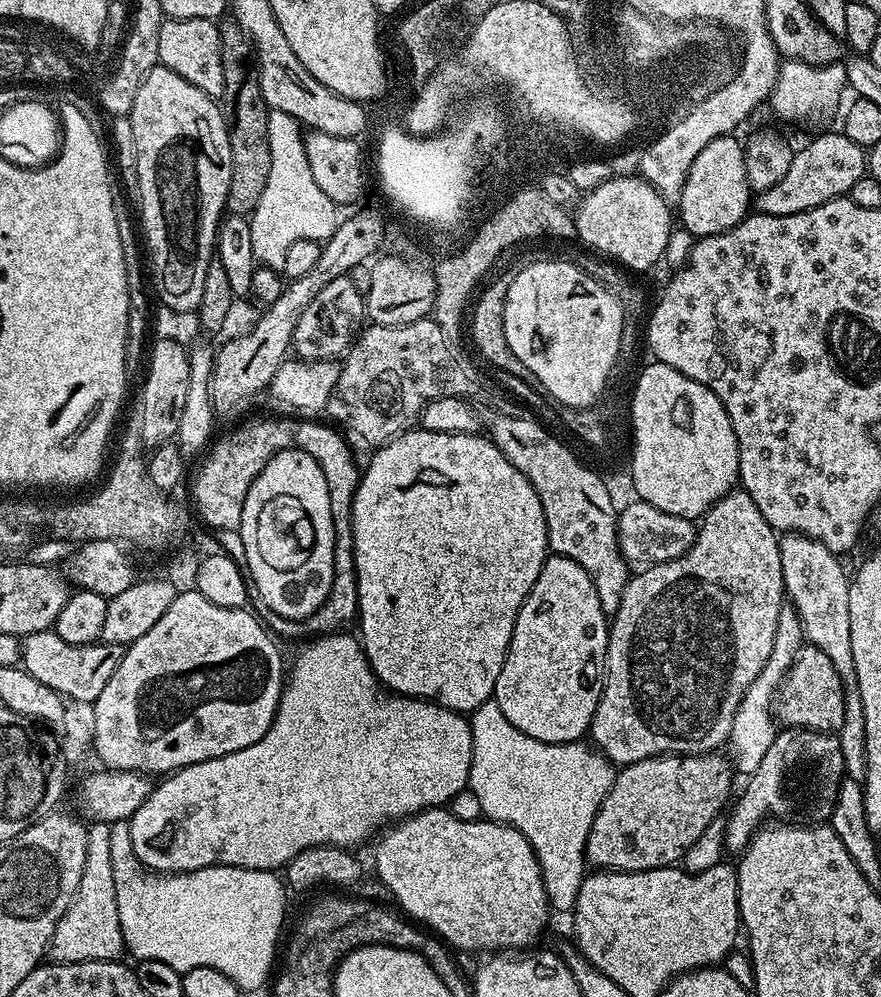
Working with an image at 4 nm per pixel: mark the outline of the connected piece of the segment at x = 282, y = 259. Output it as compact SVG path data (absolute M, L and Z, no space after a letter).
M269 111L269 144L270 144L270 182L262 194L261 200L250 215L253 234L253 254L257 261L265 268L283 269L286 262L286 250L294 246L299 240L314 240L325 242L335 234L338 225L337 205L333 204L322 190L318 190L318 182L314 182L314 174L310 172L306 136L302 131L299 120L285 112Z

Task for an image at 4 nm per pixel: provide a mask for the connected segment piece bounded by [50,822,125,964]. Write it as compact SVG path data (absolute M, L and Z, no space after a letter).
M104 822L93 823L88 828L86 860L82 866L82 878L78 882L76 897L70 902L66 914L62 914L52 935L50 956L53 961L77 964L87 960L120 960L125 951L118 922L116 872L112 869L110 858L110 834L111 829Z

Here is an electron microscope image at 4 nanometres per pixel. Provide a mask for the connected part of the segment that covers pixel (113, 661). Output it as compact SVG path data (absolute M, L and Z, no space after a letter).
M52 630L30 633L23 637L20 645L20 664L31 676L38 678L42 686L54 690L62 698L77 700L91 706L96 703L98 694L106 687L106 682L114 678L114 670L124 657L125 645L106 644L60 644Z

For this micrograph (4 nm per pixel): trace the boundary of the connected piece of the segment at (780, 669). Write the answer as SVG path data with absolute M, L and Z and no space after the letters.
M792 606L784 607L780 612L774 650L770 652L770 658L762 674L758 674L758 678L754 678L754 682L746 690L744 701L741 702L740 709L736 711L736 728L744 731L744 757L740 760L740 768L744 774L754 773L758 770L758 766L762 766L762 760L766 758L766 750L770 750L770 742L774 742L778 724L774 719L772 707L780 691L780 685L783 684L805 640L799 615Z

